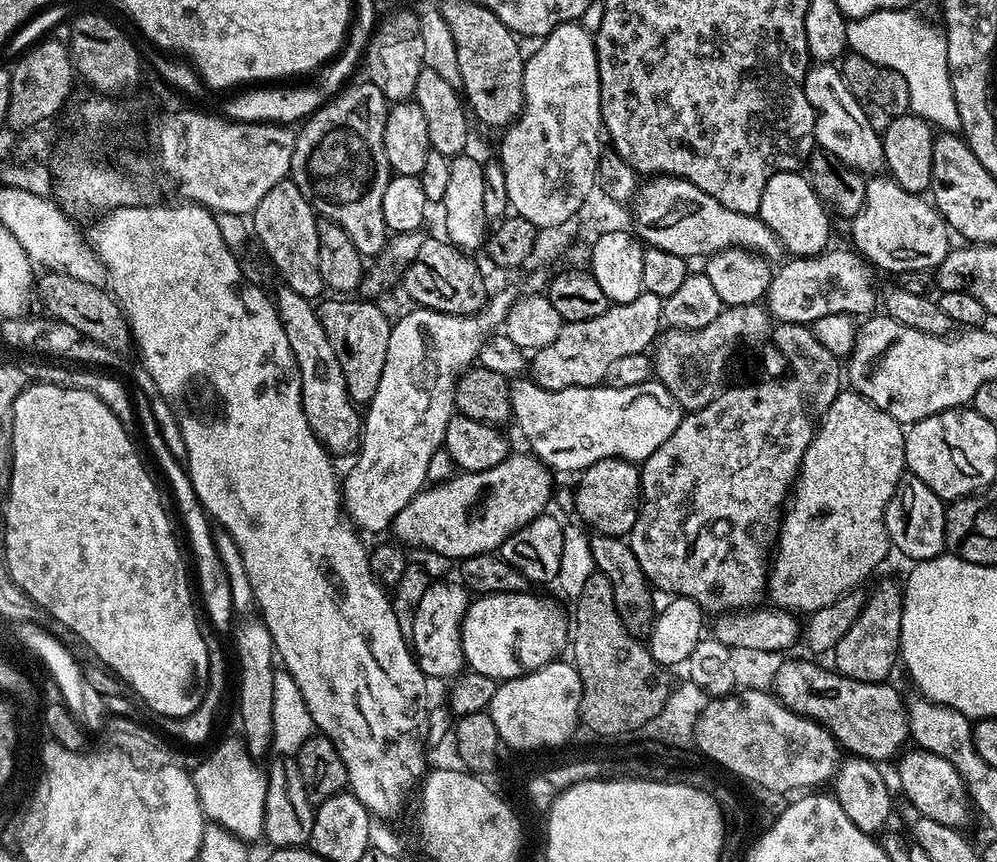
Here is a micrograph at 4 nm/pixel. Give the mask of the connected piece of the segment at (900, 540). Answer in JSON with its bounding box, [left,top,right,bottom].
[884,474,945,562]

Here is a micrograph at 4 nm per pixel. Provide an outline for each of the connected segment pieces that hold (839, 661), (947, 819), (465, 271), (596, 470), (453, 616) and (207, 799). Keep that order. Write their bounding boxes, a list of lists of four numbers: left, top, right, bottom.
[[835,580,904,684],[896,750,974,827],[402,238,490,316],[576,456,642,537],[410,578,470,678],[190,740,264,844]]

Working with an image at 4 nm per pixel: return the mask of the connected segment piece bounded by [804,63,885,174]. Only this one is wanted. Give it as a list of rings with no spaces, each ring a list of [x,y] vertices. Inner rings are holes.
[[[835,63],[809,67],[808,77],[804,80],[806,98],[816,111],[816,143],[823,151],[834,154],[861,174],[876,174],[885,167],[884,142],[881,133],[870,126],[870,118],[862,114],[862,106],[850,94],[843,75]]]

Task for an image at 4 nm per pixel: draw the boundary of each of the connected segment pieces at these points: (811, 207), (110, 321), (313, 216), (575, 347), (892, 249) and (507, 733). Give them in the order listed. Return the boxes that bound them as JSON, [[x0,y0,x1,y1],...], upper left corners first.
[[758,171,833,257],[34,270,133,354],[250,178,325,301],[530,291,664,391],[851,174,950,274],[486,658,582,749]]

